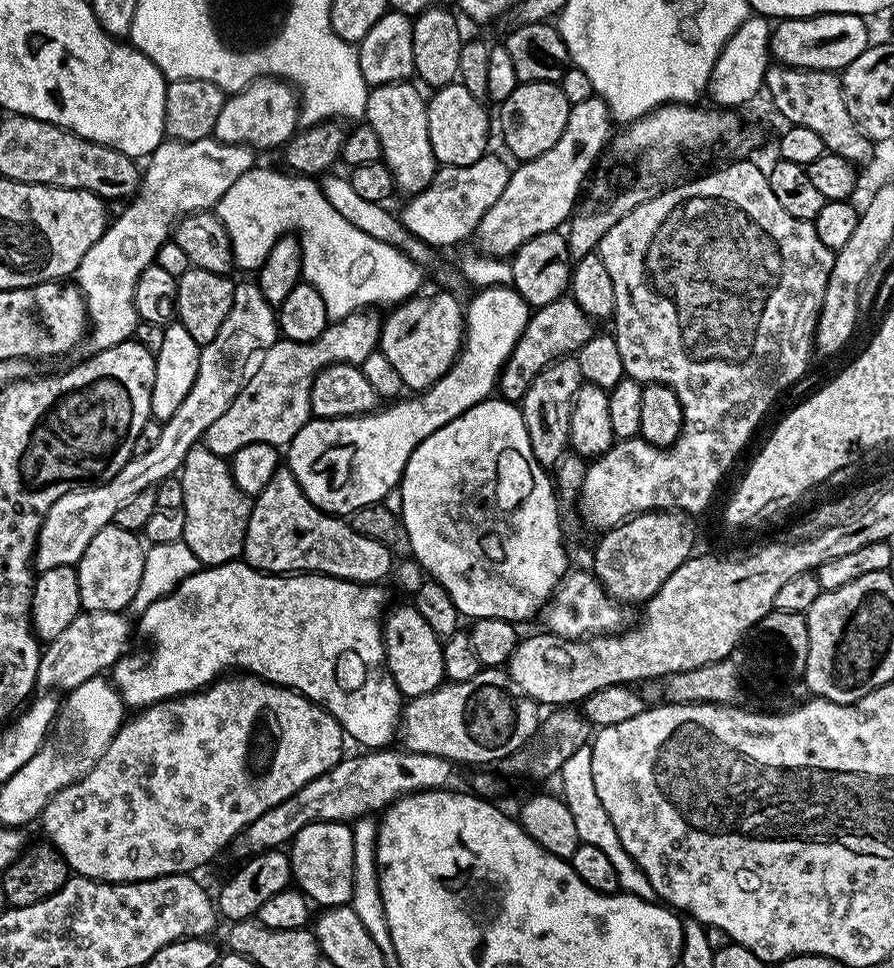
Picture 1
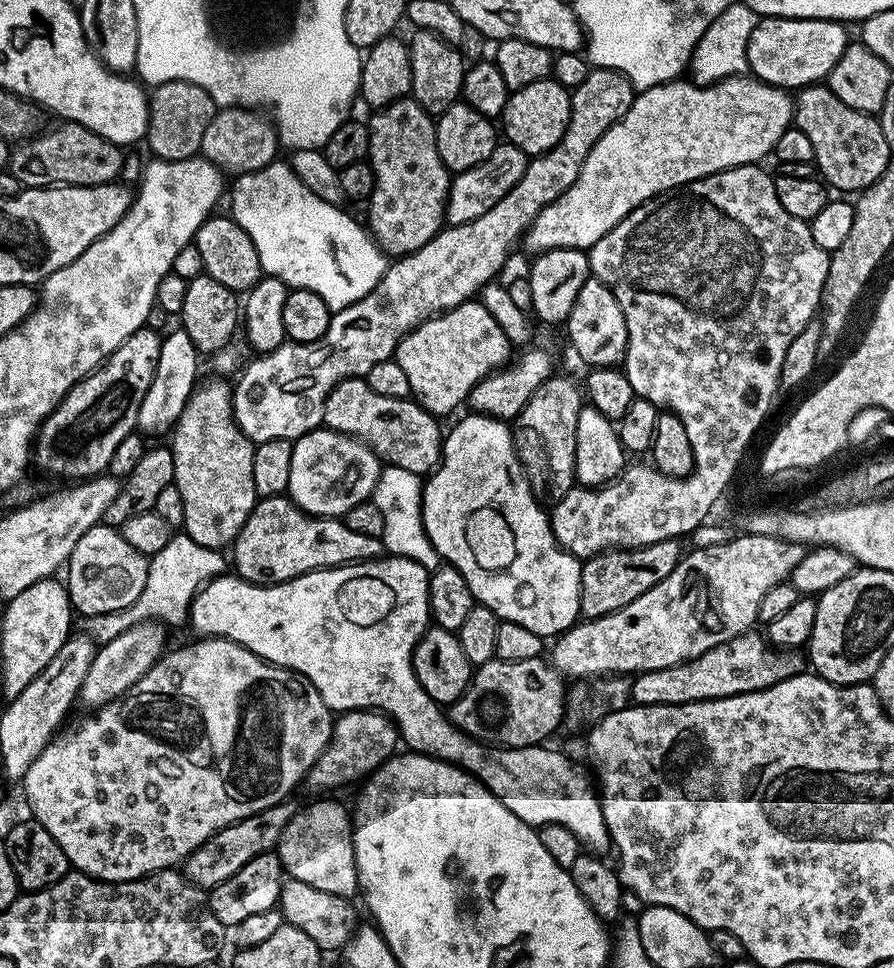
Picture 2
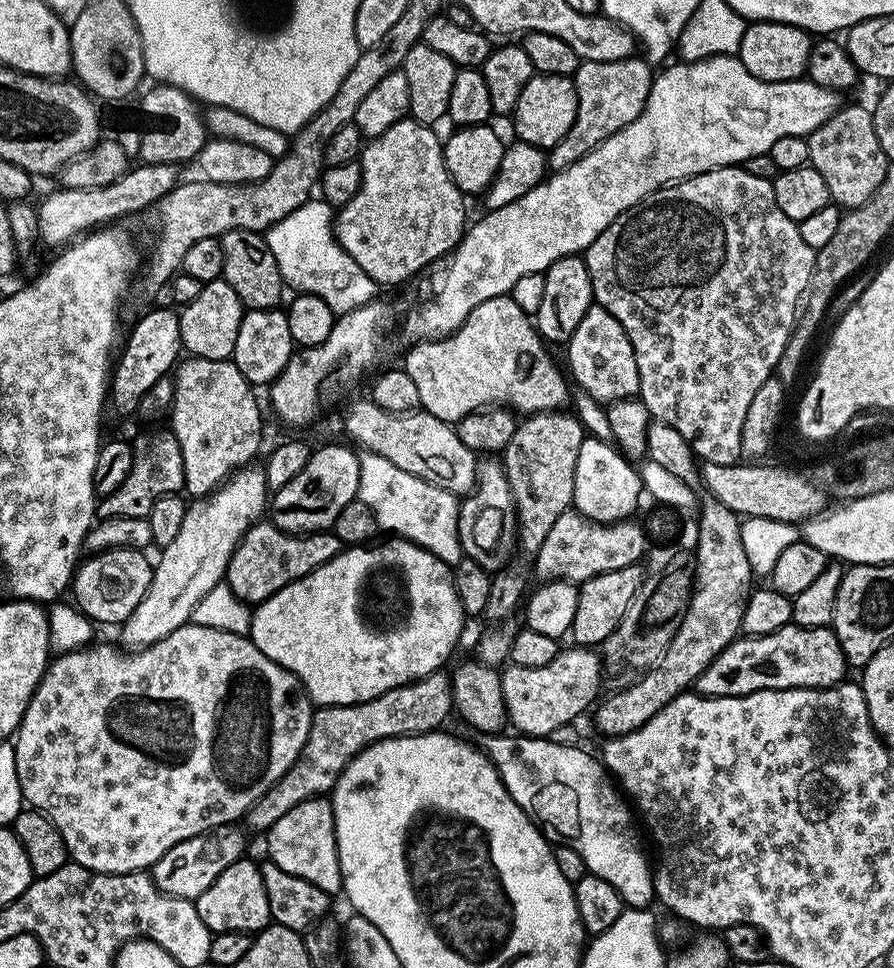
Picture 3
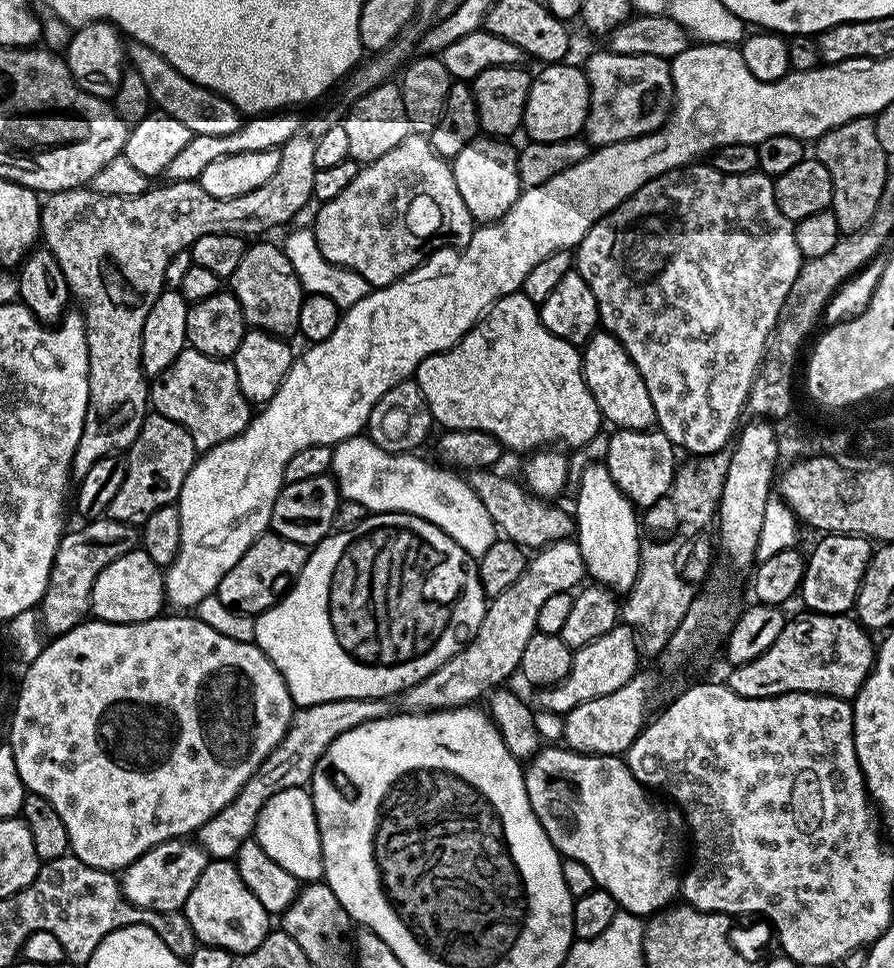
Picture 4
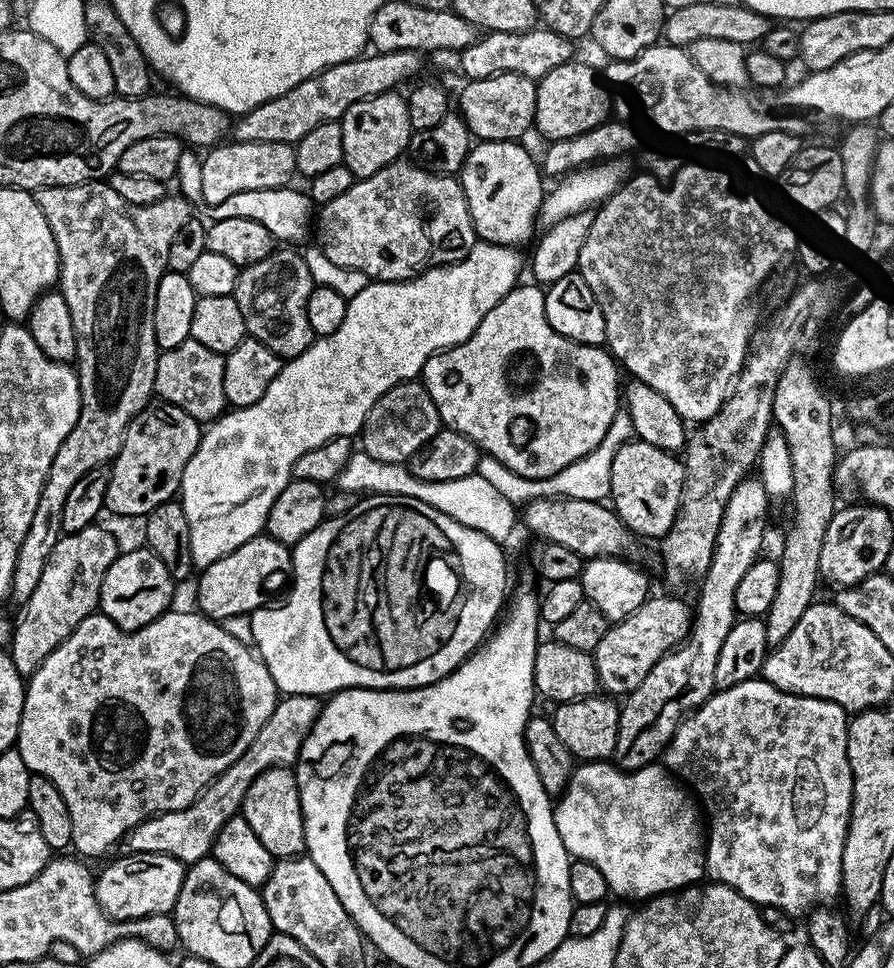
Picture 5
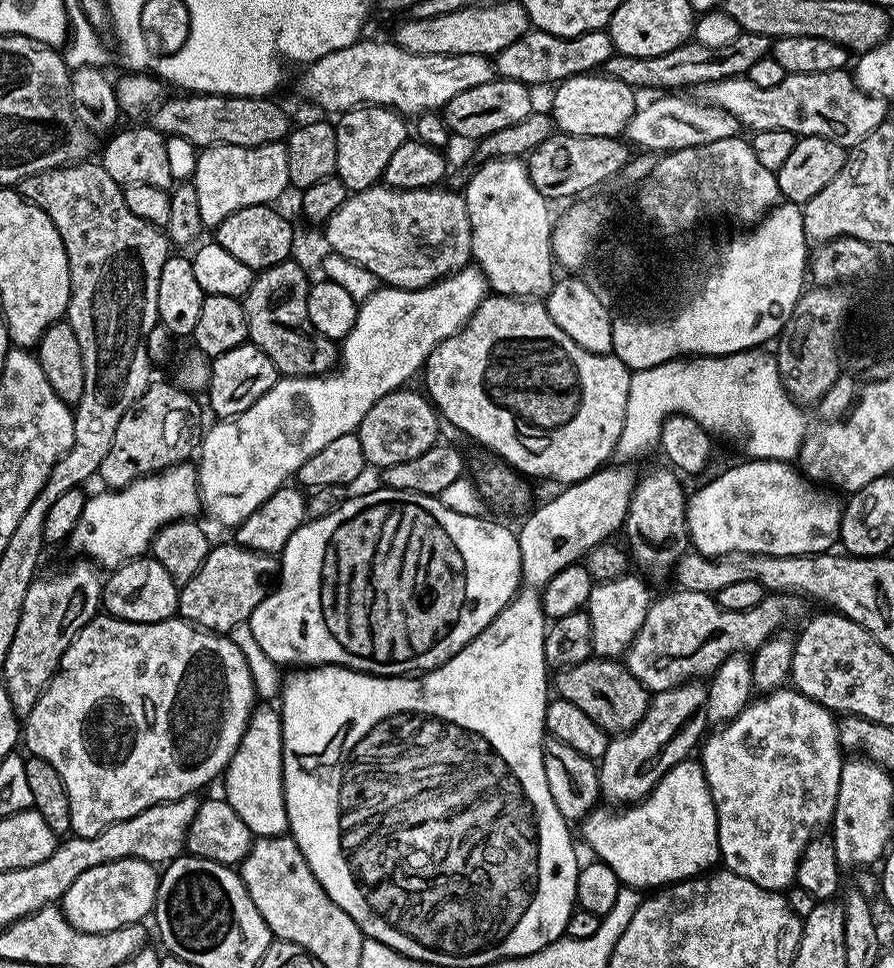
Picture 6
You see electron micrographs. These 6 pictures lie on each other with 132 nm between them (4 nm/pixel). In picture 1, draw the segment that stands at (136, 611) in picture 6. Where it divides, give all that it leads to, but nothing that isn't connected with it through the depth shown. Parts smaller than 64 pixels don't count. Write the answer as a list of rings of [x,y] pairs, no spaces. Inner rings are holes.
[[[114,523],[98,530],[98,534],[90,538],[90,546],[86,546],[80,561],[74,565],[81,609],[86,612],[124,612],[134,594],[138,594],[145,551],[141,537],[135,532],[122,530]]]

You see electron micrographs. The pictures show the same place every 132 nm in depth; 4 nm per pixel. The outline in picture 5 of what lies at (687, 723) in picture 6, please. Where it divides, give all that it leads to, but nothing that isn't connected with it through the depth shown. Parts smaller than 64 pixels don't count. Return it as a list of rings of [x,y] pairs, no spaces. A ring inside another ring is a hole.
[[[745,478],[734,494],[730,494],[718,530],[714,558],[699,581],[700,601],[694,604],[691,632],[683,644],[667,652],[654,665],[650,674],[642,678],[642,686],[629,692],[619,705],[618,738],[611,754],[617,768],[633,772],[657,763],[664,755],[664,747],[671,744],[680,721],[701,708],[717,691],[714,666],[718,663],[722,642],[726,642],[726,634],[730,634],[738,619],[734,590],[738,582],[742,582],[742,574],[746,574],[746,570],[750,570],[752,563],[761,555],[764,527],[768,524],[768,504],[768,491],[759,478]]]

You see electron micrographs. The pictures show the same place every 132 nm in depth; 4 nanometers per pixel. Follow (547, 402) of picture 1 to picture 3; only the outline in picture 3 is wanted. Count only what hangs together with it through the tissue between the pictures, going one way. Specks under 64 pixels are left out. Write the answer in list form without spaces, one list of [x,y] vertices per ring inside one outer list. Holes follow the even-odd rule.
[[[568,410],[533,412],[517,423],[510,446],[503,450],[502,463],[516,503],[519,555],[535,557],[554,522],[573,507],[574,466],[578,466],[578,454],[585,438],[584,425]]]

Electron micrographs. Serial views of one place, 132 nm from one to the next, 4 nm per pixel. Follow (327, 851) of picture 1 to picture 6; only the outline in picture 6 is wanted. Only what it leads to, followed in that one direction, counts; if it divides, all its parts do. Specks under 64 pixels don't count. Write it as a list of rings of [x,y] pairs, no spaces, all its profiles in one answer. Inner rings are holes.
[[[271,703],[253,707],[242,742],[224,768],[223,799],[246,822],[253,837],[283,836],[288,832],[288,815],[284,801],[284,755],[282,754],[282,722],[279,711]]]

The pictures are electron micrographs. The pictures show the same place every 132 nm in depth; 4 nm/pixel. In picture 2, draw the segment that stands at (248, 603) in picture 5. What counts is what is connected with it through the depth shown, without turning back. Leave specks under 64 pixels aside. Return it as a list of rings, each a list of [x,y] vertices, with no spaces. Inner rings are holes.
[[[287,495],[266,496],[256,501],[256,508],[246,518],[242,530],[237,534],[230,548],[230,556],[236,559],[235,575],[251,584],[285,584],[307,572],[319,568],[339,568],[341,564],[358,564],[365,560],[375,560],[385,555],[381,538],[366,538],[344,524],[343,519],[326,516],[310,516],[296,505]]]

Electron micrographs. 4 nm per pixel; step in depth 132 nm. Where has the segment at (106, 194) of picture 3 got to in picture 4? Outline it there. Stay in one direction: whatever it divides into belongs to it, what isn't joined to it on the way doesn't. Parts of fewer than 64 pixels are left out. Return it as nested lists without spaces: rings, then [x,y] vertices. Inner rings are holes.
[[[277,110],[253,115],[245,119],[241,127],[232,134],[225,134],[222,137],[215,135],[198,134],[192,135],[190,142],[178,153],[178,158],[166,166],[164,176],[172,182],[199,181],[202,170],[210,166],[210,162],[218,162],[218,158],[230,154],[246,154],[247,152],[261,152],[262,150],[279,150],[284,147],[294,134],[298,134],[302,123],[302,116],[296,110]]]

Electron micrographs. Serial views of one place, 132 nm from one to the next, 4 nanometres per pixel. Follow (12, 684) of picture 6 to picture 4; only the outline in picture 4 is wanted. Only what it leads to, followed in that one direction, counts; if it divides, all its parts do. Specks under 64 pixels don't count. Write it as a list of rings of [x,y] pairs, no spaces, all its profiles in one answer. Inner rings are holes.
[[[97,518],[89,520],[83,525],[85,528],[76,528],[65,531],[60,538],[60,545],[48,575],[46,594],[40,600],[38,611],[45,631],[50,634],[68,632],[81,623],[92,611],[92,587],[110,562],[119,556],[133,551],[138,544],[138,532],[135,527],[121,520]]]

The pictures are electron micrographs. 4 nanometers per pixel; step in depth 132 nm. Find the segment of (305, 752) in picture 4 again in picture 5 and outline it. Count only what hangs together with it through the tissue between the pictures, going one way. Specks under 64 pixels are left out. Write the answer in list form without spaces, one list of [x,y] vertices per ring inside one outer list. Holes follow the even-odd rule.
[[[297,696],[294,704],[297,709],[277,706],[256,735],[256,743],[244,751],[238,762],[234,762],[221,776],[216,777],[194,803],[182,810],[161,812],[159,816],[152,816],[134,826],[126,836],[127,851],[166,854],[185,866],[197,864],[199,860],[205,859],[218,838],[218,830],[222,830],[228,819],[243,809],[246,790],[252,785],[252,780],[258,778],[267,768],[273,767],[274,762],[283,761],[280,759],[284,756],[284,748],[280,743],[283,740],[299,742],[308,735],[308,729],[312,727],[318,715],[317,697]]]

